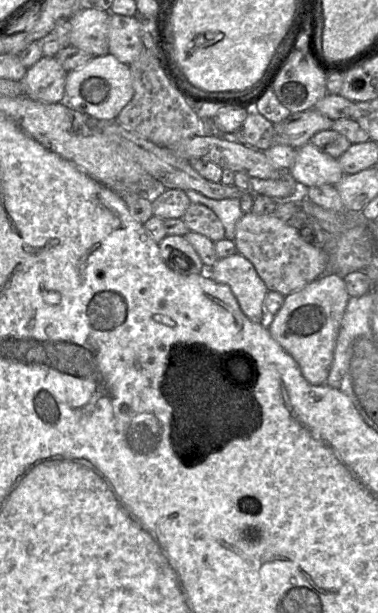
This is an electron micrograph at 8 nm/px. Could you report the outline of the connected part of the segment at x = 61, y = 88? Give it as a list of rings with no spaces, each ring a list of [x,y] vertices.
[[[43,56],[27,69],[21,80],[24,94],[40,102],[63,102],[67,74],[55,57]]]

